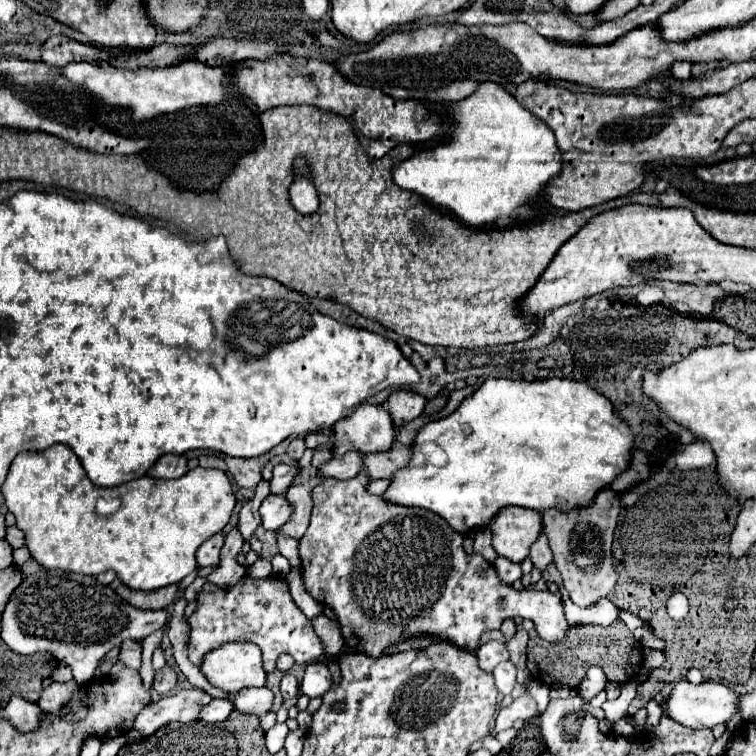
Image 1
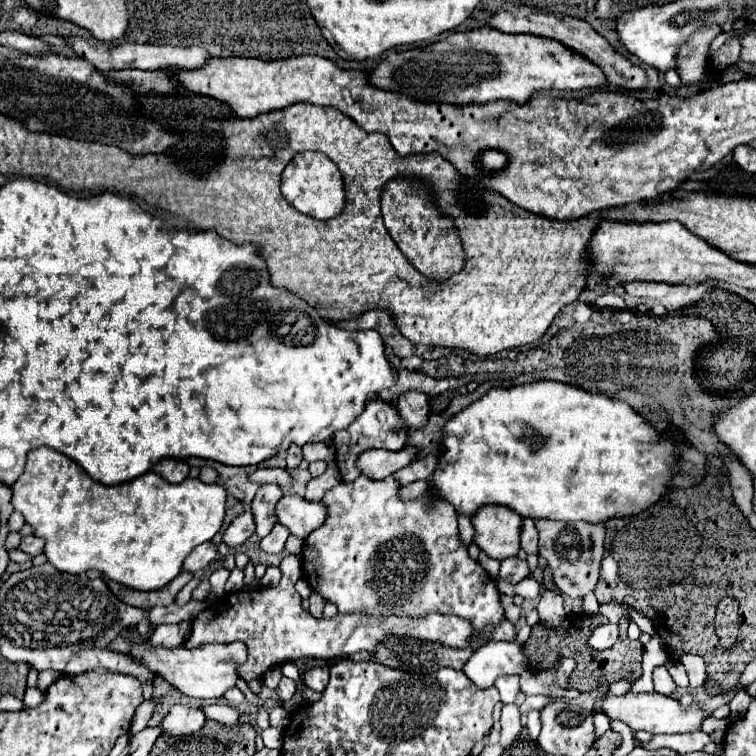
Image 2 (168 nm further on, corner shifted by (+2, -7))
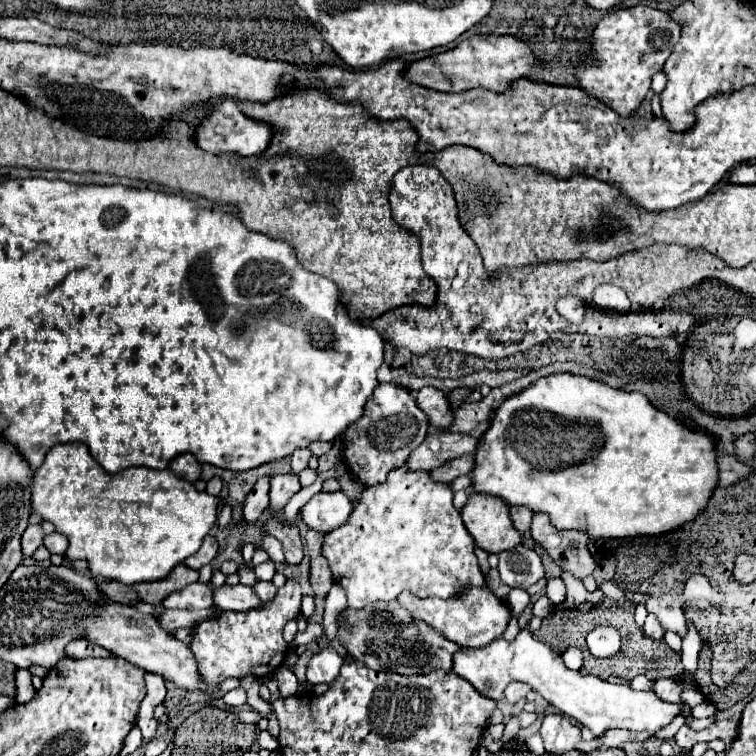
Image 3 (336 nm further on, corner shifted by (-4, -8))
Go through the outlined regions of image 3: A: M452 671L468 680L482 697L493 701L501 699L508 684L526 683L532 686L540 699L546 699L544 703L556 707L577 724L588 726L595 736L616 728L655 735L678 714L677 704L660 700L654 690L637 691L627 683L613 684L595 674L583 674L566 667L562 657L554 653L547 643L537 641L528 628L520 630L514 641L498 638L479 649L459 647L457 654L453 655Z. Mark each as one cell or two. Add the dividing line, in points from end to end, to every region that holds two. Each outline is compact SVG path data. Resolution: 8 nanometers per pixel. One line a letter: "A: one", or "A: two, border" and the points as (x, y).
A: one

